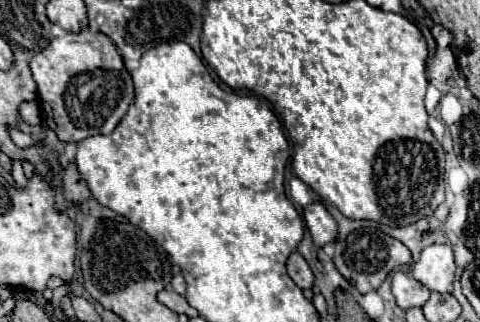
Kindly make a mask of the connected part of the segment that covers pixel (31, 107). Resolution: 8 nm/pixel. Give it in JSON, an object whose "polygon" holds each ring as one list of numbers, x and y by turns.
{"polygon":[[37,100,22,103,19,114,22,120,29,125,35,126,41,122,41,110,39,110]]}

